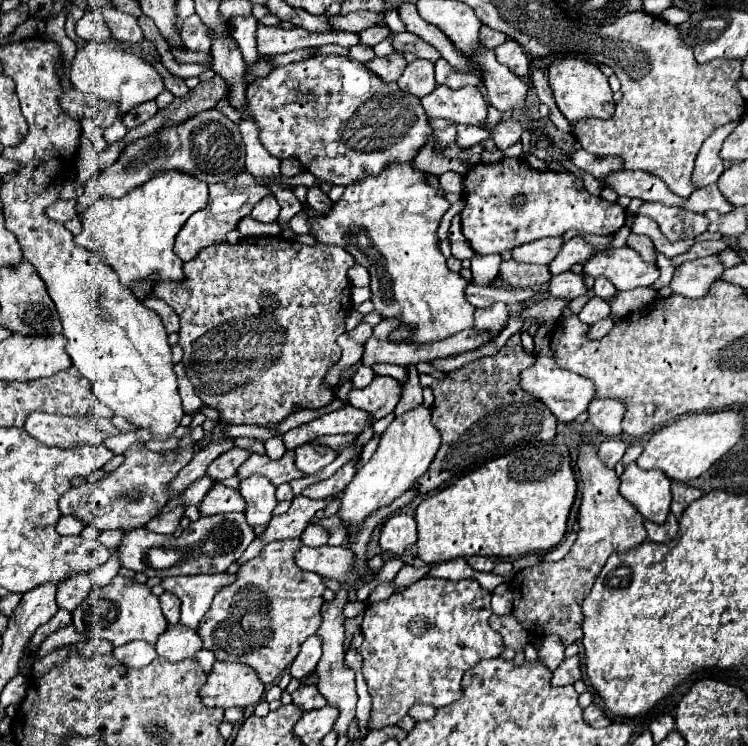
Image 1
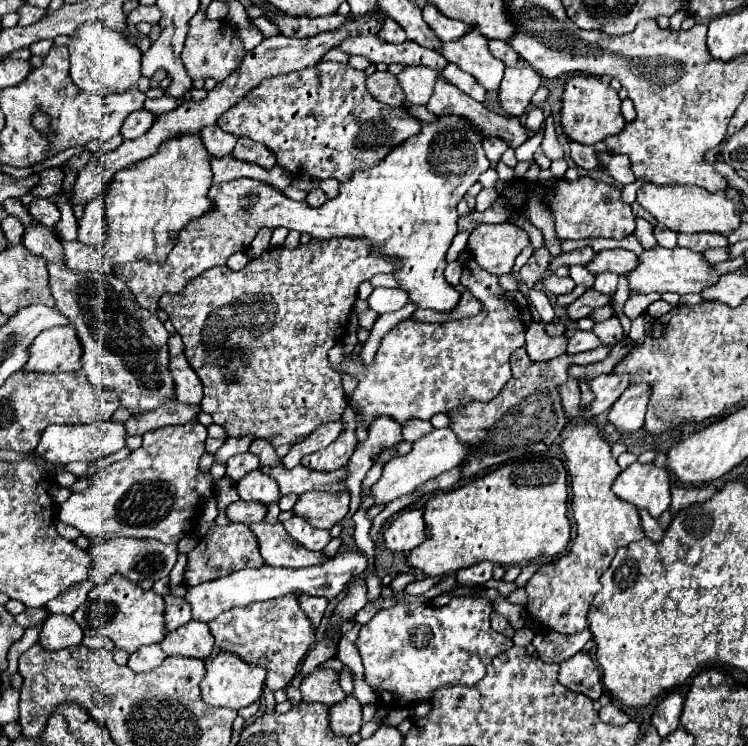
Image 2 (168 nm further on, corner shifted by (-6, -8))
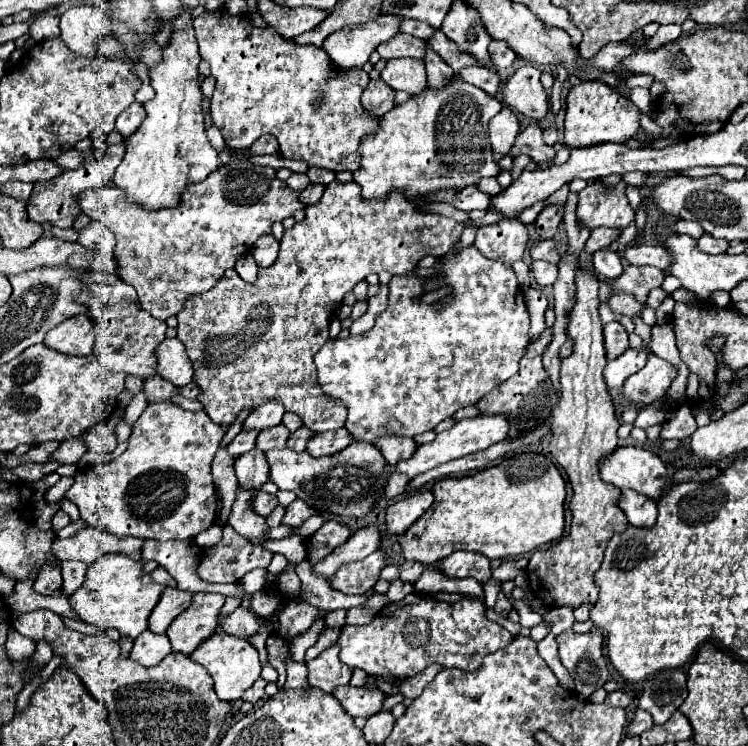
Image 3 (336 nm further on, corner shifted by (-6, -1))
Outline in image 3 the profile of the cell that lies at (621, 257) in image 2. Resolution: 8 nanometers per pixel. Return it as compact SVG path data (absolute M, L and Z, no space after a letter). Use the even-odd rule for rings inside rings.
M629 245L619 257L629 265L653 265L659 269L667 269L667 261L671 261L661 245Z

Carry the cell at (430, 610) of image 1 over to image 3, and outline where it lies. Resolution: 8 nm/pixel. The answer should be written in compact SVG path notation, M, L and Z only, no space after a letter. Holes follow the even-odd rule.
M411 593L401 601L389 603L367 625L345 625L337 639L339 659L351 669L363 669L375 677L409 679L425 667L439 663L441 667L457 667L461 671L477 671L483 657L511 643L513 635L485 617L485 605L473 599L457 603L437 601L425 593Z

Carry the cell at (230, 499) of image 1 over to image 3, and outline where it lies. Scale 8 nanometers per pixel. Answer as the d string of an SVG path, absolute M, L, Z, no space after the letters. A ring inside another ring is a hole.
M259 491L253 501L251 501L251 509L263 517L269 517L269 513L277 507L277 497L275 495L267 495L263 491Z

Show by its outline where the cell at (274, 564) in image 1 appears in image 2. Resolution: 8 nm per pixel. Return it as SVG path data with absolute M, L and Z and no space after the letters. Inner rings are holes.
M287 594L267 602L255 602L249 606L229 608L227 612L211 620L209 628L215 636L215 644L221 650L235 652L245 662L263 662L267 670L267 686L273 692L291 684L301 658L309 652L311 644L315 644L315 632L309 618L299 608L295 594Z

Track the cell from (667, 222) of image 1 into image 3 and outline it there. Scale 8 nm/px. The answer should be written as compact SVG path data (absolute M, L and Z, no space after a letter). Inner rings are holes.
M703 233L703 235L697 239L697 245L699 245L701 251L705 251L705 253L713 253L713 255L717 255L717 253L725 253L725 251L729 249L729 243L727 243L725 239L715 239L715 237L707 235L707 233Z

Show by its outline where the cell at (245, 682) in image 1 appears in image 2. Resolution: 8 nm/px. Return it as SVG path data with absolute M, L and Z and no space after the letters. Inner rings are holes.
M219 652L215 658L205 660L205 678L201 680L201 696L203 702L209 706L227 706L239 710L243 706L253 704L255 700L261 700L263 684L265 668L239 660L239 656L235 656L233 652Z

